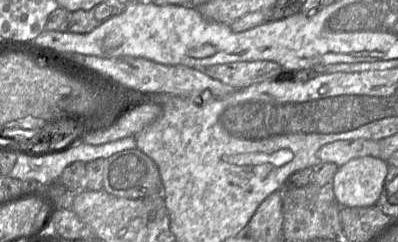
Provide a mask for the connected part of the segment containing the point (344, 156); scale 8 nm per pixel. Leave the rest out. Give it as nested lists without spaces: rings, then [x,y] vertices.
[[[369,139],[338,140],[325,144],[318,151],[321,162],[335,163],[338,167],[354,158],[380,156],[378,141]]]

